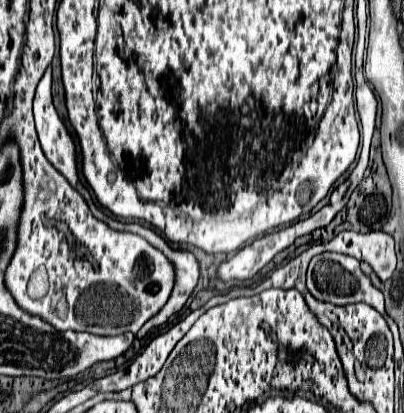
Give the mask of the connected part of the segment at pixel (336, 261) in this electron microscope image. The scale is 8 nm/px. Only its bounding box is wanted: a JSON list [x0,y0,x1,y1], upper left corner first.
[306,253,384,315]

